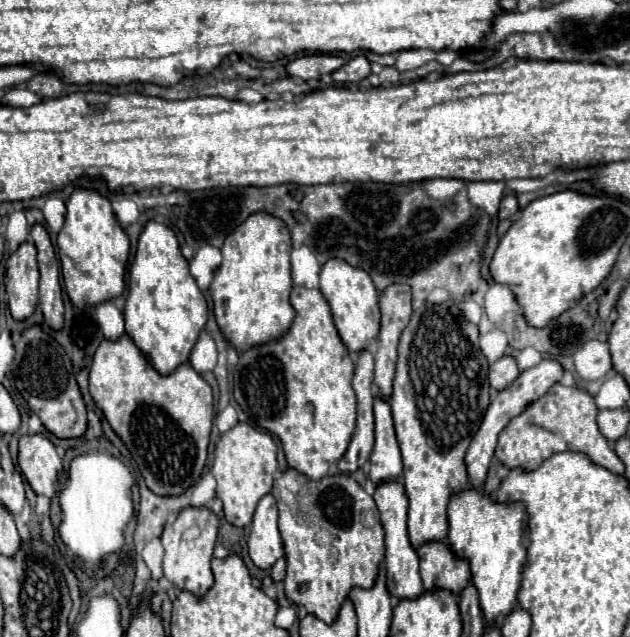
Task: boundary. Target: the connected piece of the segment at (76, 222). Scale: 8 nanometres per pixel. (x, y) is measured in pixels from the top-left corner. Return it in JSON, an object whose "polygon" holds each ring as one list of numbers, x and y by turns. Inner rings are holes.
{"polygon":[[74,190,66,202,66,222,58,234,58,254,62,276,66,272,66,294,76,308,98,306,124,292,124,274,128,264,130,240,120,228,108,198,94,190]]}

